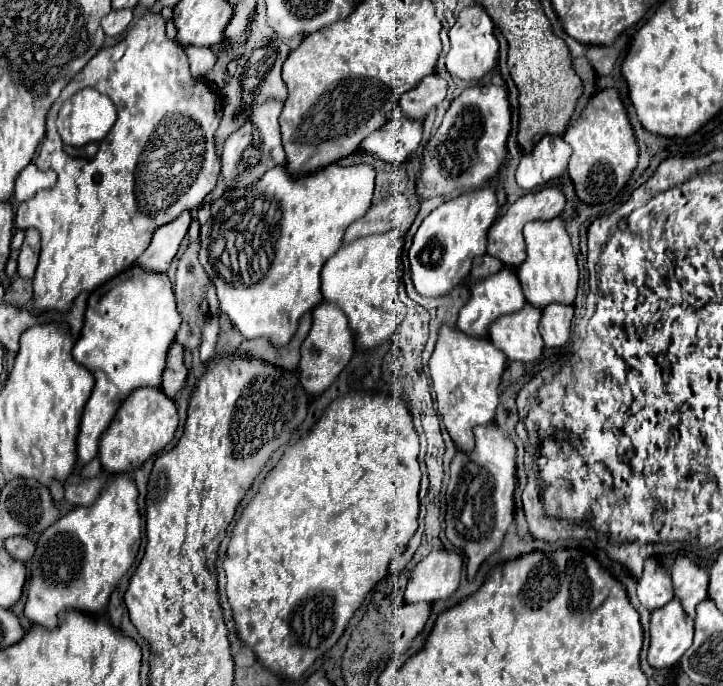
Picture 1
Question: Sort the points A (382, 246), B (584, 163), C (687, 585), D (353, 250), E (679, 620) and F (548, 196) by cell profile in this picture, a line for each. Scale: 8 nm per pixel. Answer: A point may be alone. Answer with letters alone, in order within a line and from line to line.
A D
B
C
E
F

